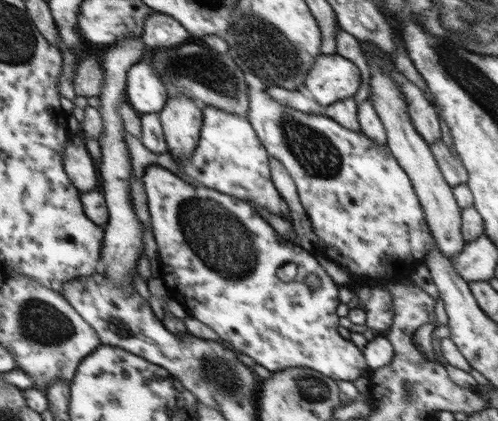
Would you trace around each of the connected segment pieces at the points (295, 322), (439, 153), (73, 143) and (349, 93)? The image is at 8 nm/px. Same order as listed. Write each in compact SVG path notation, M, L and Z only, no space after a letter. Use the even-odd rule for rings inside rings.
M160 165L147 166L141 178L147 194L147 205L152 220L152 230L157 242L157 254L161 264L160 278L165 284L168 296L178 301L187 311L190 317L199 320L201 323L207 324L224 342L231 346L236 353L242 353L252 358L259 366L268 368L268 372L278 372L285 368L311 368L316 372L329 376L336 380L356 380L362 376L367 367L367 361L363 356L363 350L356 347L351 340L346 340L339 335L337 327L340 327L339 316L336 315L336 308L341 303L338 299L339 284L334 278L329 275L325 268L316 261L316 258L311 255L306 249L303 249L299 244L293 243L289 239L282 237L252 206L248 201L240 200L239 198L228 196L223 192L206 188L195 187L177 175L161 167ZM294 262L296 264L297 274L291 282L283 282L278 277L278 268L282 268L284 264ZM308 274L316 274L320 278L320 287L312 289L306 285L304 278Z
M440 138L429 146L444 180L451 186L466 184L468 173L456 149L450 149Z
M70 135L63 164L66 174L79 191L99 189L100 183L96 180L94 167L96 162L87 150L86 139L83 135Z
M321 53L306 74L304 86L320 107L354 97L360 88L361 74L354 62L339 55Z

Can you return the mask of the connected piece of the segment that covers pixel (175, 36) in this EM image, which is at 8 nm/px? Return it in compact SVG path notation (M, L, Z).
M156 12L145 17L142 41L152 50L183 44L188 38L190 34L184 30L184 26L166 14Z

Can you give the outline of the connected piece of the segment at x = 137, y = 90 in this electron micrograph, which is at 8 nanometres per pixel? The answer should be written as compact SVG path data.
M142 58L128 69L125 98L141 115L159 113L166 105L166 88L150 58Z

